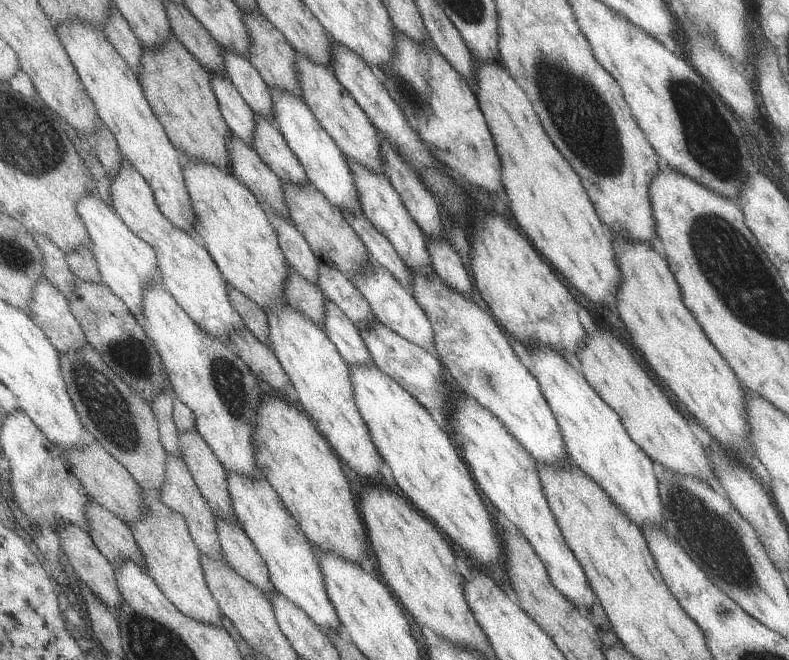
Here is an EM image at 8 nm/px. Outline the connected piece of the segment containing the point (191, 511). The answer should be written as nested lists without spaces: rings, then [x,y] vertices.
[[[167,456],[165,480],[160,490],[160,502],[172,512],[176,512],[184,518],[190,536],[195,541],[201,555],[208,556],[212,560],[224,560],[217,536],[216,517],[196,487],[191,473],[181,458]]]

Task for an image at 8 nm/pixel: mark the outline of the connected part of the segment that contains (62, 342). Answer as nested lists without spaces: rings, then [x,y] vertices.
[[[45,277],[36,282],[30,312],[31,320],[46,334],[58,353],[66,356],[70,352],[82,350],[88,344],[78,320],[70,312],[64,294]]]

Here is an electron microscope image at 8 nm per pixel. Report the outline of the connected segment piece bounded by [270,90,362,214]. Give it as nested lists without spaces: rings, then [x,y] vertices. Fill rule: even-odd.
[[[270,90],[272,94],[272,112],[274,112],[274,124],[277,130],[284,136],[288,147],[306,172],[309,184],[314,190],[324,194],[328,204],[336,206],[344,214],[344,210],[360,214],[360,200],[356,194],[354,178],[352,178],[352,168],[348,168],[347,159],[334,143],[334,140],[324,131],[324,128],[316,121],[308,106],[301,98],[292,96],[290,92],[282,90]]]

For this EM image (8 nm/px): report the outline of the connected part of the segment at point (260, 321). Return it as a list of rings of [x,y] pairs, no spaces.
[[[228,286],[228,296],[230,296],[230,302],[236,310],[236,313],[242,320],[246,329],[260,344],[270,347],[270,334],[268,333],[268,316],[266,316],[265,310],[262,310],[260,306],[256,305],[256,302],[252,302],[248,296],[238,292],[236,288]]]

